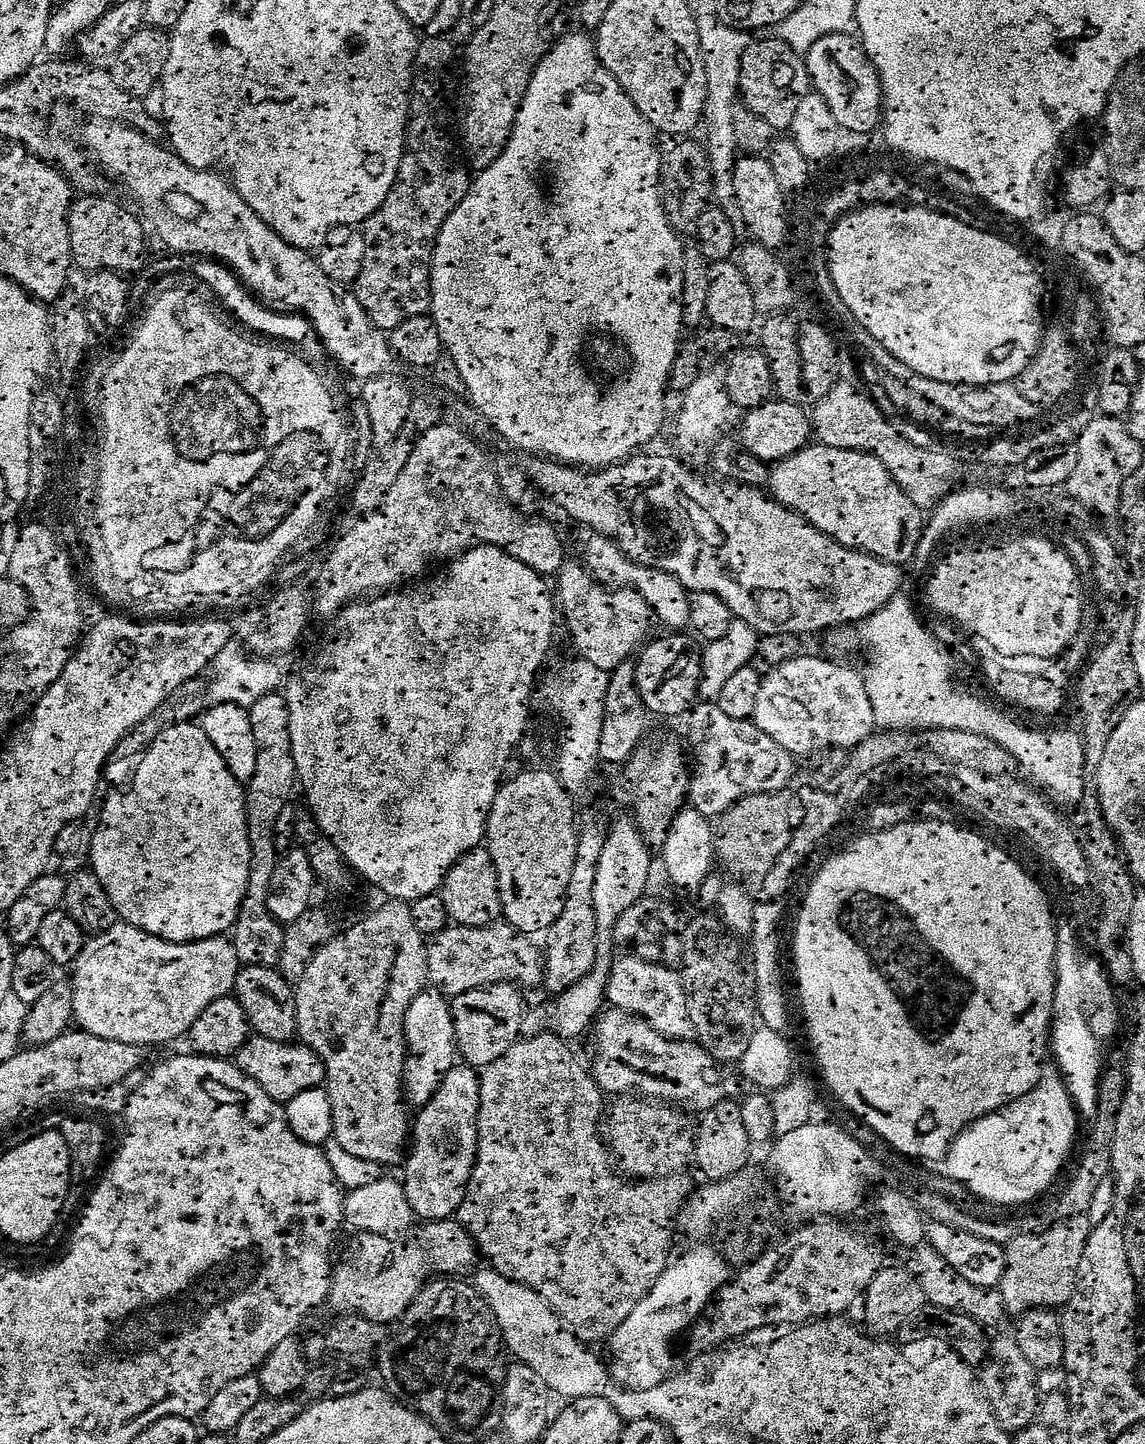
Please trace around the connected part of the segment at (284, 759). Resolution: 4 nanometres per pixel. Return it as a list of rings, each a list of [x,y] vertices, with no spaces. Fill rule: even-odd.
[[[279,691],[268,692],[258,702],[248,707],[248,717],[254,730],[254,774],[246,782],[244,794],[244,813],[248,827],[248,845],[250,846],[250,866],[248,867],[248,888],[240,903],[241,915],[230,929],[230,939],[236,957],[241,965],[266,964],[279,965],[280,951],[285,925],[273,916],[262,914],[268,903],[268,887],[274,874],[278,859],[276,847],[276,823],[282,808],[292,800],[292,787],[298,784],[294,754],[290,750],[290,710],[288,701]]]

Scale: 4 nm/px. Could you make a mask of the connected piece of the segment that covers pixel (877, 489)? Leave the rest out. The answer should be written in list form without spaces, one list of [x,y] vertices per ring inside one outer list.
[[[812,442],[793,456],[775,461],[771,468],[767,491],[772,499],[809,520],[820,532],[891,564],[904,566],[911,561],[926,520],[878,458]]]

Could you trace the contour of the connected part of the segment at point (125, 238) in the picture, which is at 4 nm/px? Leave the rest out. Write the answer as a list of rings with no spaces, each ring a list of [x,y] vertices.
[[[80,194],[73,199],[68,212],[68,233],[72,262],[77,269],[81,268],[81,273],[97,272],[103,268],[121,274],[141,271],[146,228],[137,213],[132,212],[127,212],[118,201],[111,200],[108,194]]]

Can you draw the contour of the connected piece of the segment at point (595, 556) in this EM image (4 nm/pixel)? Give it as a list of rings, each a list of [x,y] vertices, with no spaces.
[[[589,531],[588,536],[580,540],[580,556],[589,574],[596,579],[597,584],[609,589],[632,588],[647,602],[651,615],[656,616],[665,624],[668,630],[684,630],[688,628],[688,592],[669,572],[653,568],[639,559],[627,556],[620,545],[611,536],[603,536]]]

